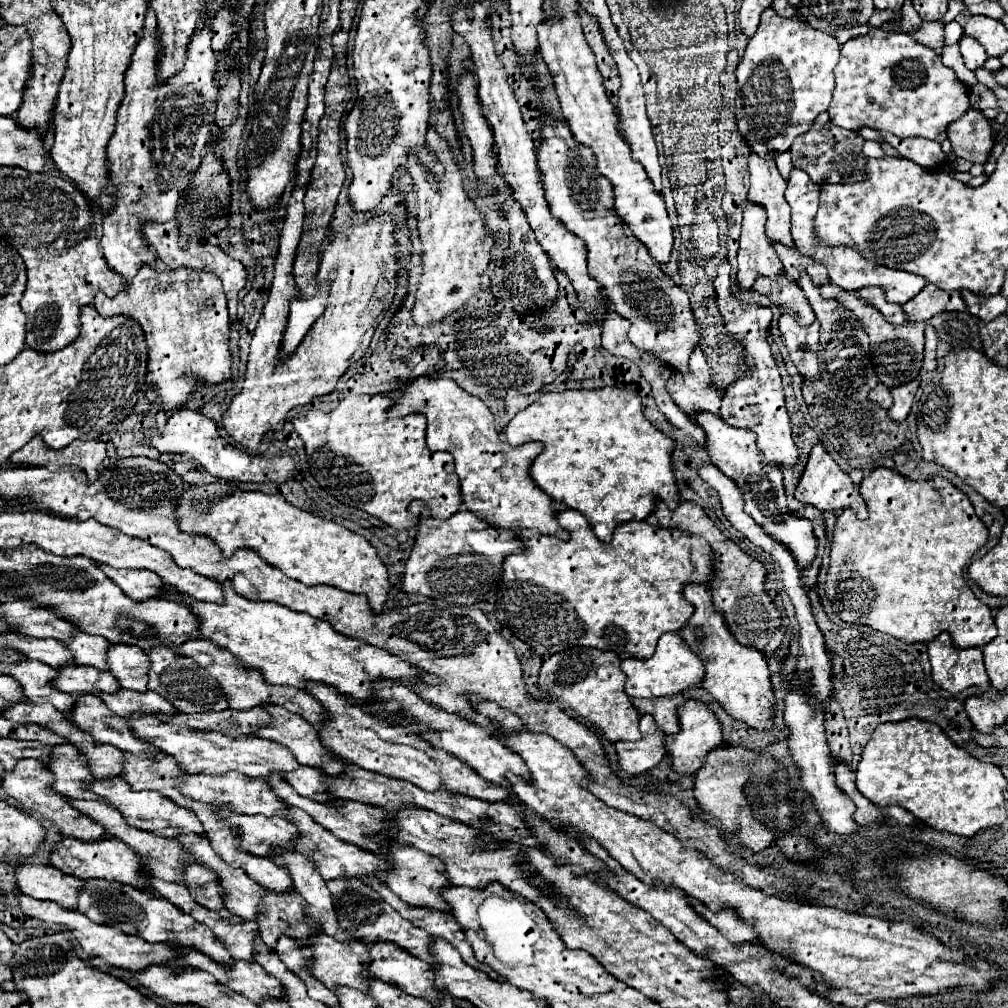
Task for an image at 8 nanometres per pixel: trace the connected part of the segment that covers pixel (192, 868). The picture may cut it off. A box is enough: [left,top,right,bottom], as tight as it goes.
[184,864,222,910]

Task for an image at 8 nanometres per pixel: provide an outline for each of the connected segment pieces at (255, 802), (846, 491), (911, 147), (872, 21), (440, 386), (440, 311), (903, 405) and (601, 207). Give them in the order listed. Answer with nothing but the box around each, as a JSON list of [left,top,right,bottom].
[[176,772,288,816],[794,444,868,518],[878,132,946,168],[867,10,902,27],[388,376,568,540],[412,148,492,326],[890,378,918,422],[538,118,702,374]]

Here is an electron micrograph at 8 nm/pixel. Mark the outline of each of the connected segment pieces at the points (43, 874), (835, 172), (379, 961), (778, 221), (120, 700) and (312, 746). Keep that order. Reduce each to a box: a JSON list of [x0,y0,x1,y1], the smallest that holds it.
[[14,864,82,910],[790,112,866,184],[366,942,440,1002],[748,152,792,246],[96,688,176,716],[256,704,344,776]]

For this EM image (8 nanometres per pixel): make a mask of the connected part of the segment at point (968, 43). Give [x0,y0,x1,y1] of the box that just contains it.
[958,36,988,70]

